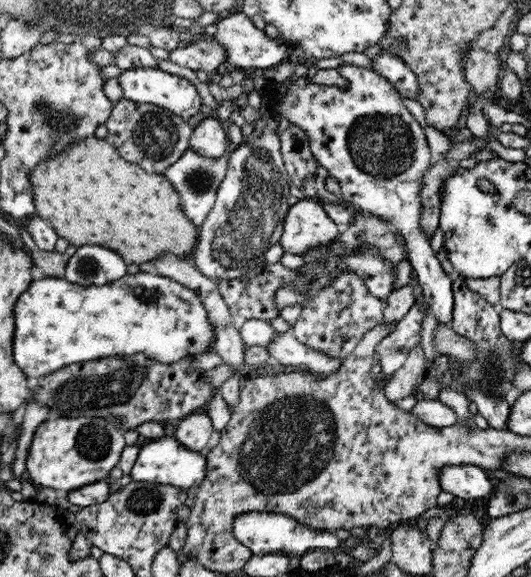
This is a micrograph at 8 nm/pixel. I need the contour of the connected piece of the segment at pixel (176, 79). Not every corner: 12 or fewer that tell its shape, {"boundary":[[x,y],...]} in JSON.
{"boundary":[[160,68],[118,76],[124,99],[188,120],[205,110],[196,87]]}

